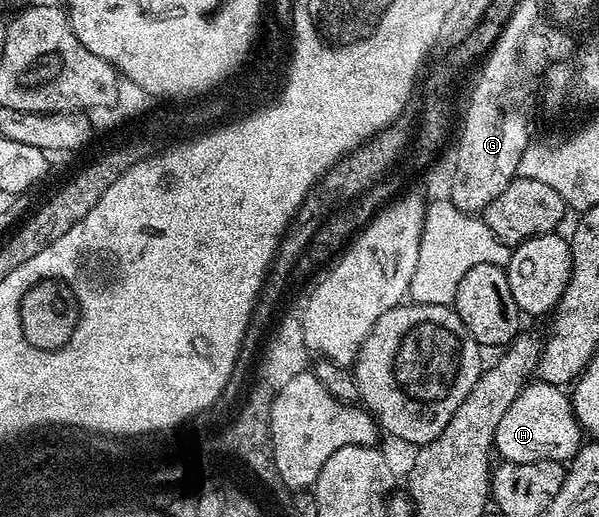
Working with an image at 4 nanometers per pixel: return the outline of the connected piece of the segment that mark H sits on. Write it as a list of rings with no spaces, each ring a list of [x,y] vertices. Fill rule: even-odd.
[[[535,379],[523,386],[513,407],[505,411],[505,419],[497,423],[493,449],[498,456],[500,453],[503,461],[513,463],[567,463],[579,452],[579,437],[581,438],[581,426],[575,417],[570,396],[558,385],[547,385],[544,381]]]

